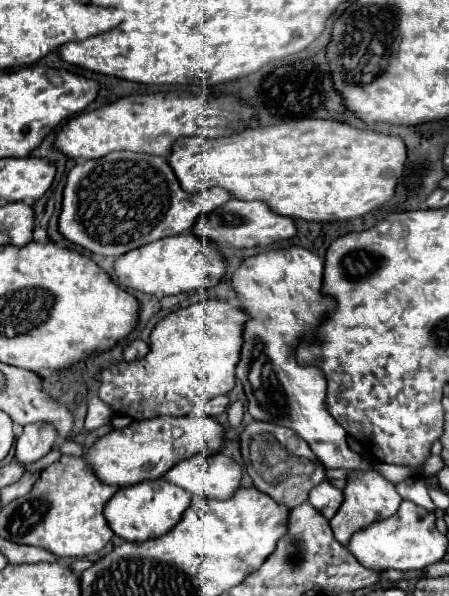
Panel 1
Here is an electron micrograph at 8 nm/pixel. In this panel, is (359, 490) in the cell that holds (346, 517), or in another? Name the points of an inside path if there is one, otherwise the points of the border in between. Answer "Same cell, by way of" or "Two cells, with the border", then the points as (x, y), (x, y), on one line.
Same cell, by way of (360, 507)

